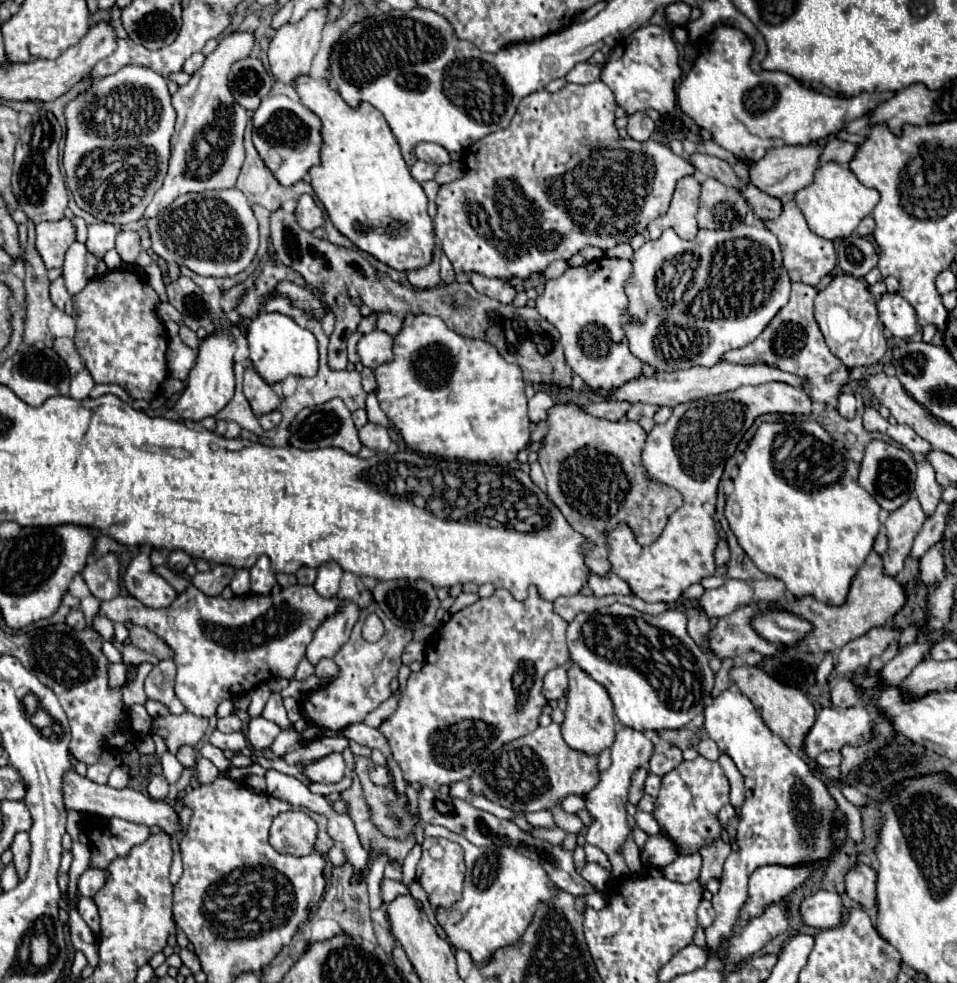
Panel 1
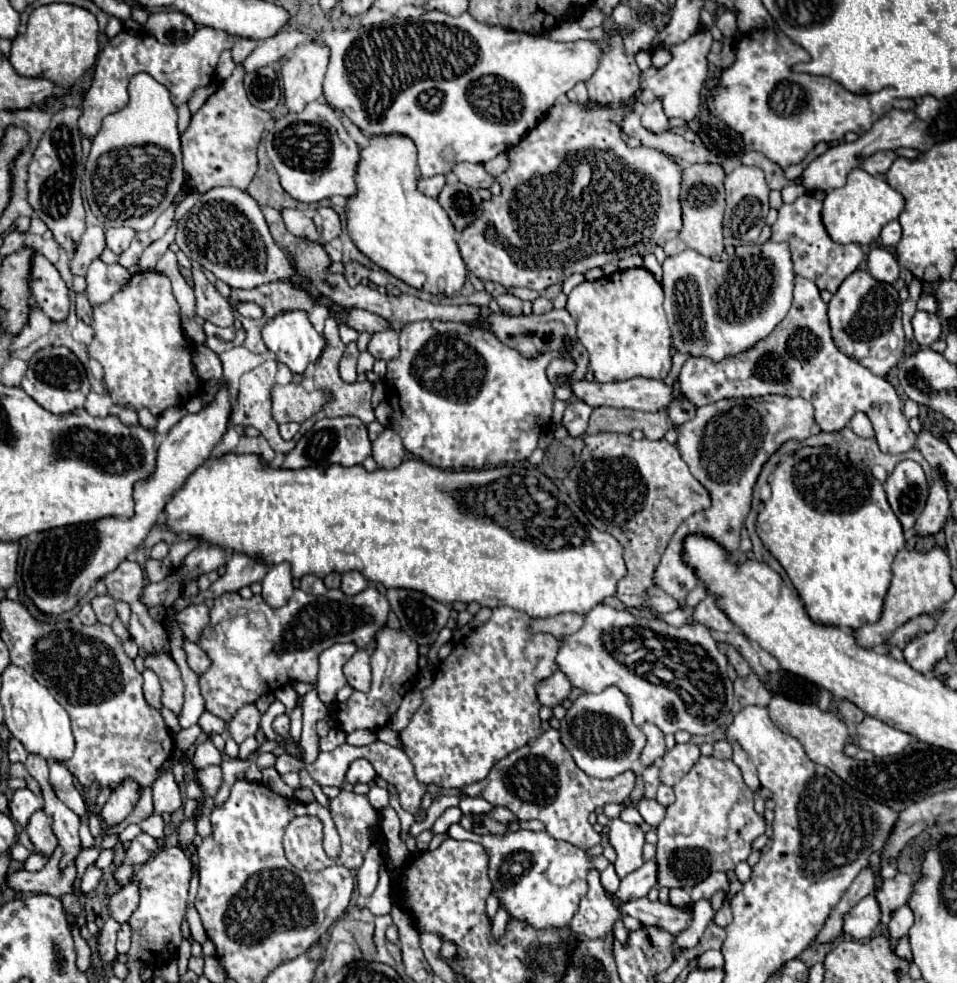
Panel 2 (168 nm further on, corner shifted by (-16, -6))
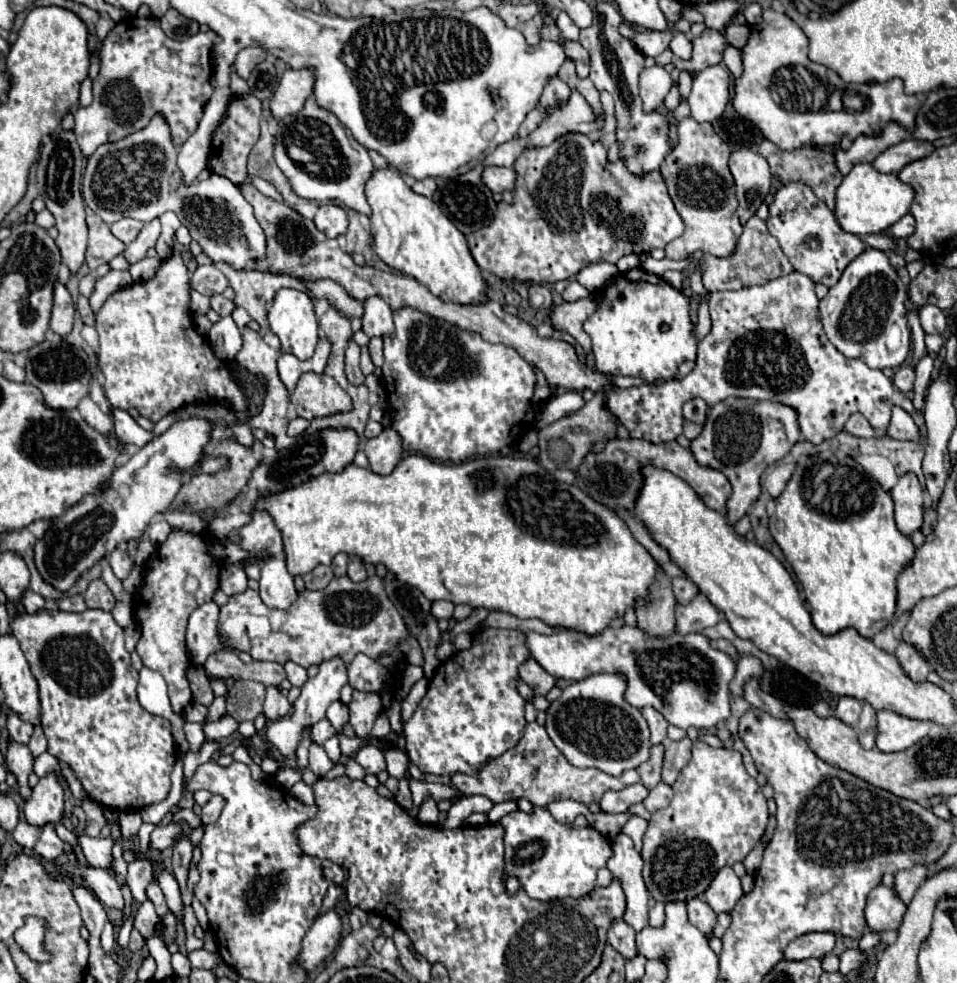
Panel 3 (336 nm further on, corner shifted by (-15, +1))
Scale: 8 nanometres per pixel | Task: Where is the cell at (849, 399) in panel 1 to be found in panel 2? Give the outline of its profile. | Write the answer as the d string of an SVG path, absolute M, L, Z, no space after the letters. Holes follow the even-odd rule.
M856 413L850 421L850 427L852 431L858 435L858 437L864 437L864 439L870 439L874 437L874 431L872 431L872 423L870 419L864 415L864 413Z

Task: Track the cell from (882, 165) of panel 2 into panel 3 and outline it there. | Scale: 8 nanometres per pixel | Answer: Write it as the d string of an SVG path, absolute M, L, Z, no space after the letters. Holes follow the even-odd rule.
M903 140L901 144L895 144L887 148L883 154L879 154L871 164L879 172L899 172L905 164L919 160L933 152L931 142L919 142L919 140Z

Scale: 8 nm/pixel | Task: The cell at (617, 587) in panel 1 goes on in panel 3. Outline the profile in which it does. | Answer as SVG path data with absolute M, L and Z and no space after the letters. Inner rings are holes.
M673 578L671 586L673 586L673 594L675 594L677 604L689 604L691 598L699 592L697 586L687 578Z

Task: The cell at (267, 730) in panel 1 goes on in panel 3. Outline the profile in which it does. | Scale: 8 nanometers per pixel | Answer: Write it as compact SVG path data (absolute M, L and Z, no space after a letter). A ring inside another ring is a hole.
M269 686L265 704L263 704L263 716L267 720L279 720L279 718L287 716L289 708L291 708L291 704L287 702L287 698L283 694L279 694L279 690L275 686Z

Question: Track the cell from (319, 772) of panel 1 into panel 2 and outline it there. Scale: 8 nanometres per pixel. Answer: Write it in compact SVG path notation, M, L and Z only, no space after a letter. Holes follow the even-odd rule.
M356 759L350 765L348 773L346 773L346 781L352 783L352 785L356 785L356 783L370 783L374 777L376 777L376 771L370 765L370 761L366 761L366 759Z

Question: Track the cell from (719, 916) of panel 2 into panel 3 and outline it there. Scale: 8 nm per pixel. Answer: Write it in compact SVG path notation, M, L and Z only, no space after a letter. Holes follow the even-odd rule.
M731 866L721 868L715 874L713 882L709 884L707 892L703 894L705 901L717 915L721 912L731 912L741 896L743 896L741 880L737 878L737 874L733 872Z

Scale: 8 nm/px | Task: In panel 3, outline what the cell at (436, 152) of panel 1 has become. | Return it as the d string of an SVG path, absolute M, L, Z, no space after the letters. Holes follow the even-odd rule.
M487 166L481 174L483 184L491 192L503 192L503 190L513 190L515 184L515 170L503 168L503 166Z

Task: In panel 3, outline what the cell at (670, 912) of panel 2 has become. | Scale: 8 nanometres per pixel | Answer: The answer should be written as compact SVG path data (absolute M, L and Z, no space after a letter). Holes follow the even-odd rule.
M691 898L687 902L687 916L689 922L693 926L697 926L703 934L707 934L707 938L711 938L711 930L715 926L715 912L711 910L711 906L699 898Z

